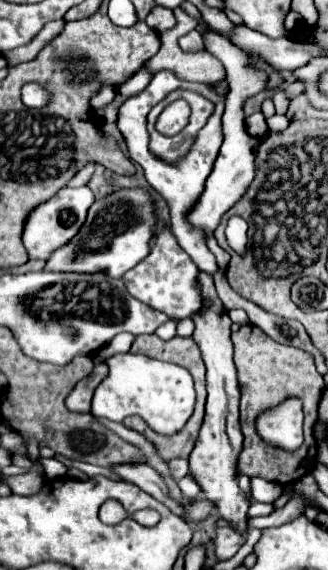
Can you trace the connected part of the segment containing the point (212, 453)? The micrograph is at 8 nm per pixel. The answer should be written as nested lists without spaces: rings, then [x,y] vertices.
[[[199,272],[199,290],[201,290],[201,308],[191,316],[195,322],[193,340],[203,352],[206,370],[207,399],[205,405],[205,422],[201,426],[197,444],[189,456],[189,472],[195,476],[195,482],[201,486],[203,496],[215,502],[223,520],[239,532],[247,534],[247,508],[249,502],[241,488],[237,486],[237,456],[241,452],[243,434],[239,428],[239,382],[237,370],[233,364],[233,342],[231,342],[231,320],[223,302],[219,300],[213,278],[209,274]]]

